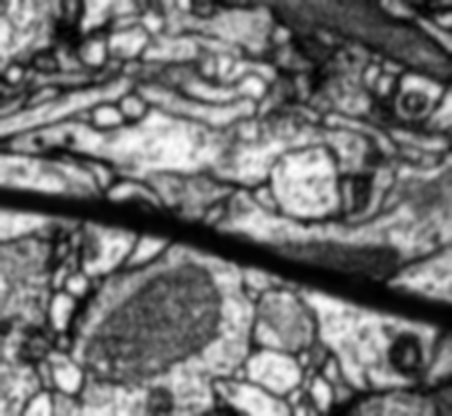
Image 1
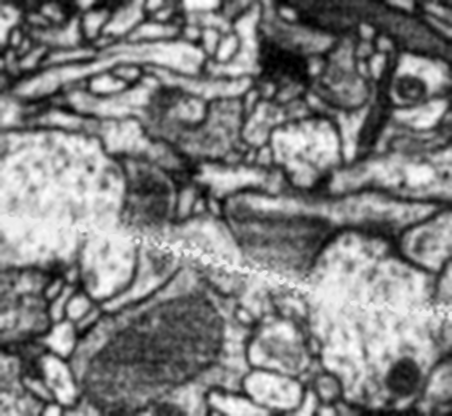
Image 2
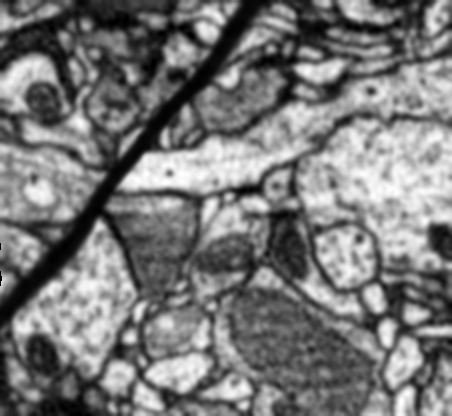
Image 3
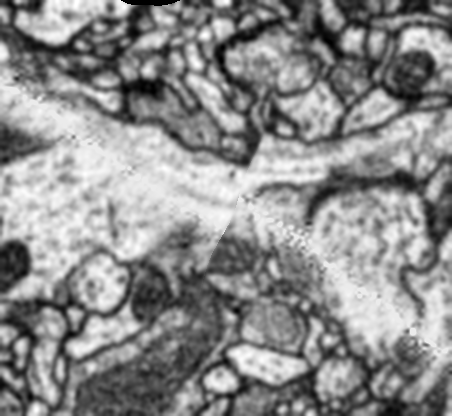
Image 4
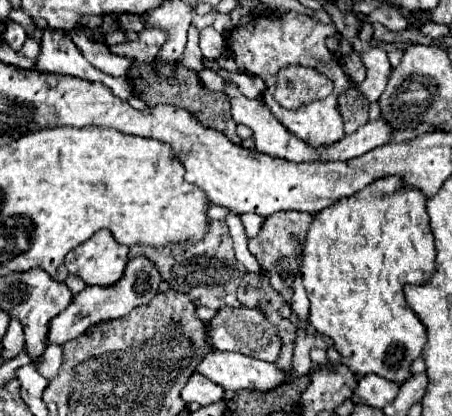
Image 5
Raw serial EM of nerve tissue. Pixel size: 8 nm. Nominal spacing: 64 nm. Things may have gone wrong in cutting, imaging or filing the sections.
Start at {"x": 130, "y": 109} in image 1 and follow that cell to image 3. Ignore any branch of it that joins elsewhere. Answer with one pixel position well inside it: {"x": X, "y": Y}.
{"x": 304, "y": 51}

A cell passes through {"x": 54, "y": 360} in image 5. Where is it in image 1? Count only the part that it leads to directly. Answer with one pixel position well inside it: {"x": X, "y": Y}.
{"x": 64, "y": 307}

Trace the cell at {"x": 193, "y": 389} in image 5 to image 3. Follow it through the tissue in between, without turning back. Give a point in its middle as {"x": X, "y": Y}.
{"x": 234, "y": 387}

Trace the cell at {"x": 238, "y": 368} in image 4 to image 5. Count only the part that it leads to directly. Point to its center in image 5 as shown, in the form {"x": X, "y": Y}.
{"x": 233, "y": 371}

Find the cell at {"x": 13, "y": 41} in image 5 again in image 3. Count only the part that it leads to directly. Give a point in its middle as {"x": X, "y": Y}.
{"x": 436, "y": 17}

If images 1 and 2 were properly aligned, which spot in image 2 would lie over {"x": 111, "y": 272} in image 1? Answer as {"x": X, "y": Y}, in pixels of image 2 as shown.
{"x": 113, "y": 299}

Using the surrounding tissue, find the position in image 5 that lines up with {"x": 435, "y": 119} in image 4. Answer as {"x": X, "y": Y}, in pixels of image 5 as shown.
{"x": 437, "y": 142}

